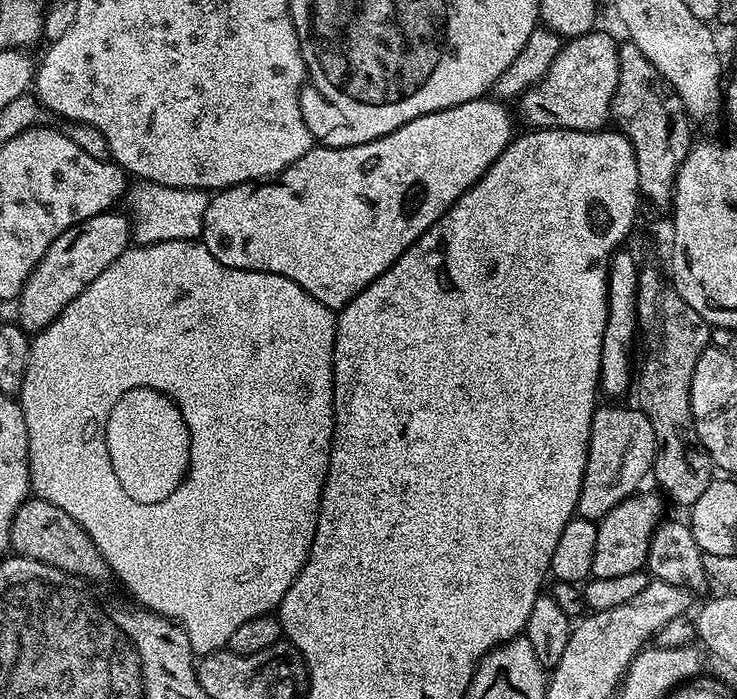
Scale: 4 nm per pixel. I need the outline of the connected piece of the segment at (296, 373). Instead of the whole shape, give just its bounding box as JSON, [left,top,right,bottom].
[18,240,336,654]

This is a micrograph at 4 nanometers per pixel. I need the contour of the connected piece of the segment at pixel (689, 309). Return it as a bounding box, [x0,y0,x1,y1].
[638,290,714,506]

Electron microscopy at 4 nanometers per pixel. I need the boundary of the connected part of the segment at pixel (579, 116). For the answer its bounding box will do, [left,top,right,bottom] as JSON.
[518,30,620,132]

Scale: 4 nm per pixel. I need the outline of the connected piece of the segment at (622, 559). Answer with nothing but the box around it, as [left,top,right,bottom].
[592,490,665,578]

